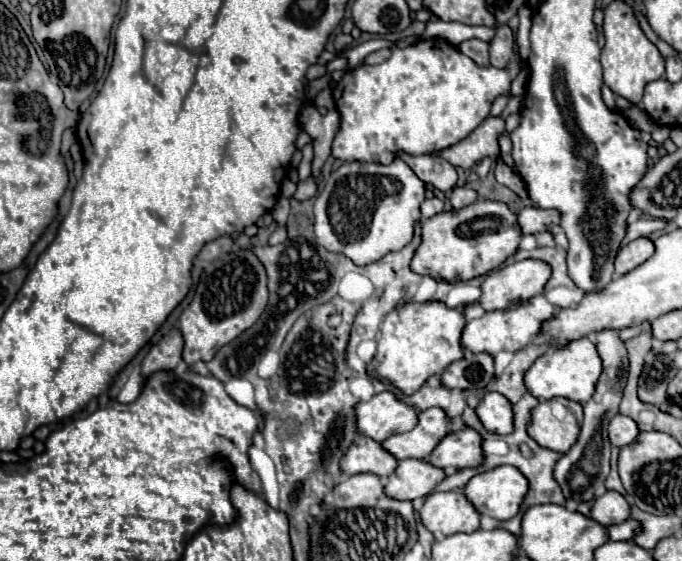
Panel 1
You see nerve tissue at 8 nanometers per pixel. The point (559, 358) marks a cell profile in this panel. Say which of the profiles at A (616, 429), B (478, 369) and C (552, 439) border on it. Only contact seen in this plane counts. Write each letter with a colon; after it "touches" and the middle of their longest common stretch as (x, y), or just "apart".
A: apart
B: apart
C: touches (562, 397)

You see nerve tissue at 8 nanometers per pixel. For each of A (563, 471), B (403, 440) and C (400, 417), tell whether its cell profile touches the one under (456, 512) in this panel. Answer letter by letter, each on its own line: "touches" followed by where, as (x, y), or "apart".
A: apart
B: apart
C: apart

